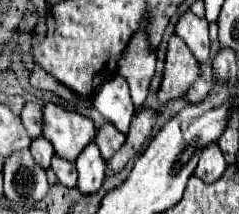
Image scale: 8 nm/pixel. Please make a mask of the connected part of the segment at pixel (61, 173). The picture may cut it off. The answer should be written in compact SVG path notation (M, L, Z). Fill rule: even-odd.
M54 157L52 159L52 171L56 173L58 181L64 187L72 189L76 185L76 167L74 167L74 163L70 163L66 159L60 159L60 157Z

